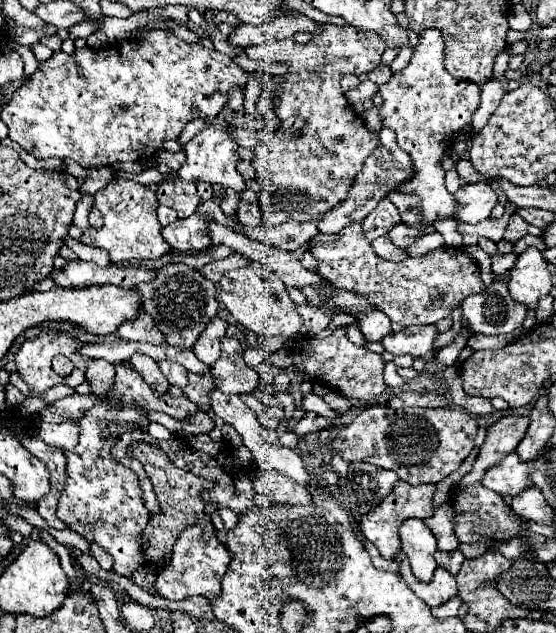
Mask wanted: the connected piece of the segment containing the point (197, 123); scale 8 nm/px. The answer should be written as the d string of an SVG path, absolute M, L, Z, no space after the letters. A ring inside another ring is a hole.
M193 120L193 122L189 122L189 124L185 126L185 130L183 130L183 134L179 136L179 142L185 146L195 134L199 134L199 132L205 128L207 122L209 122L209 120Z

